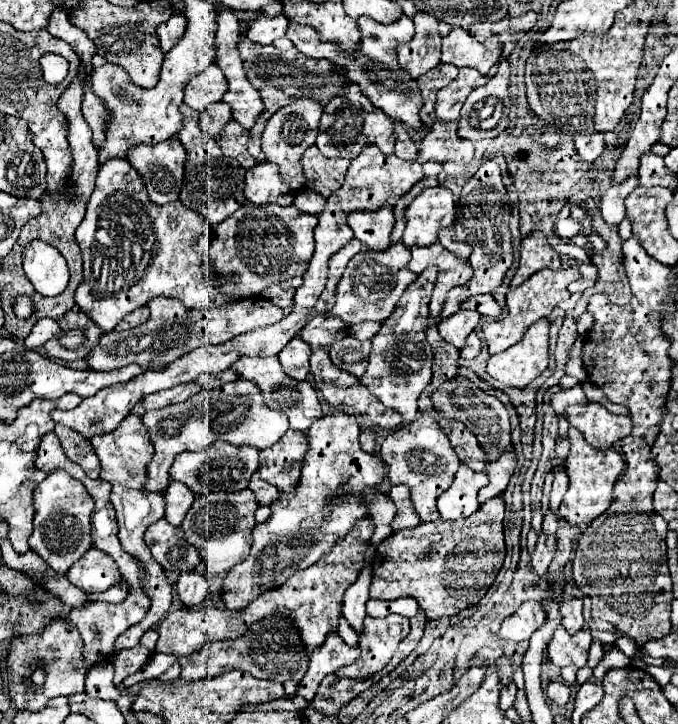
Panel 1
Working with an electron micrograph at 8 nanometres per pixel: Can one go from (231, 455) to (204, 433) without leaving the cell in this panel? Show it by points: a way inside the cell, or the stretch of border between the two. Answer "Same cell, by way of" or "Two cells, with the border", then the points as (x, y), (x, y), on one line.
Two cells, with the border (172, 480), (170, 469), (175, 456), (183, 452), (204, 450), (216, 441), (225, 441), (235, 446), (254, 446), (260, 451)

